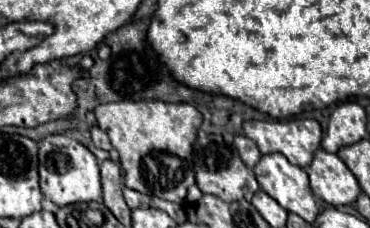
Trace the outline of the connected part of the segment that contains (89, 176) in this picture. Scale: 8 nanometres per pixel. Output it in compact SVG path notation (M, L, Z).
M50 134L40 142L40 190L44 198L52 200L56 206L66 206L74 202L100 202L102 186L100 186L100 170L96 156L82 146L78 140L66 134Z

